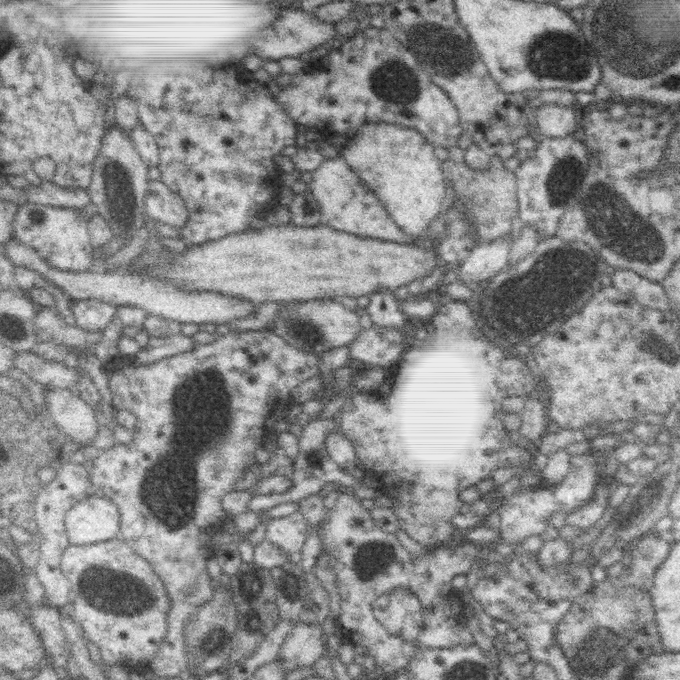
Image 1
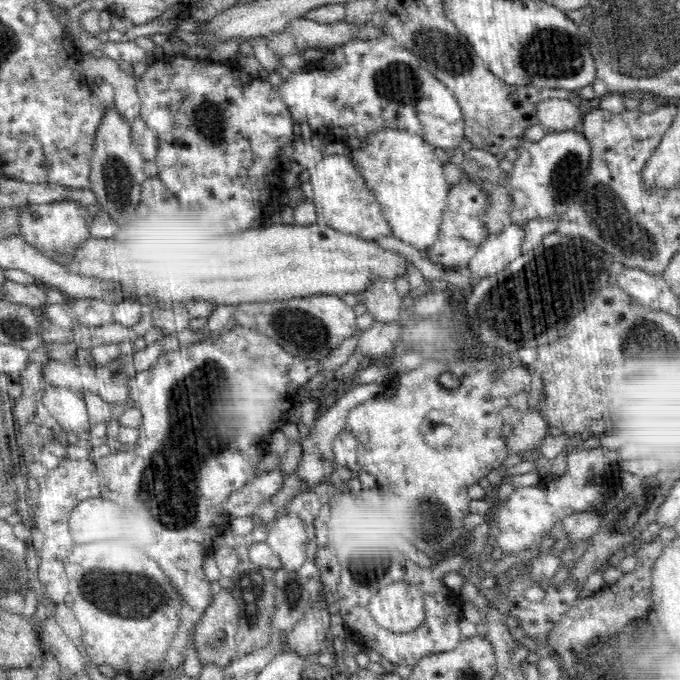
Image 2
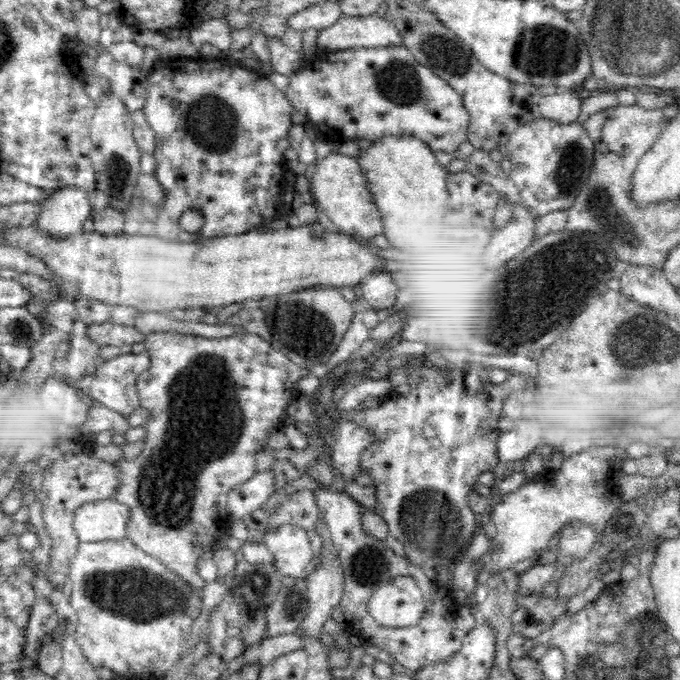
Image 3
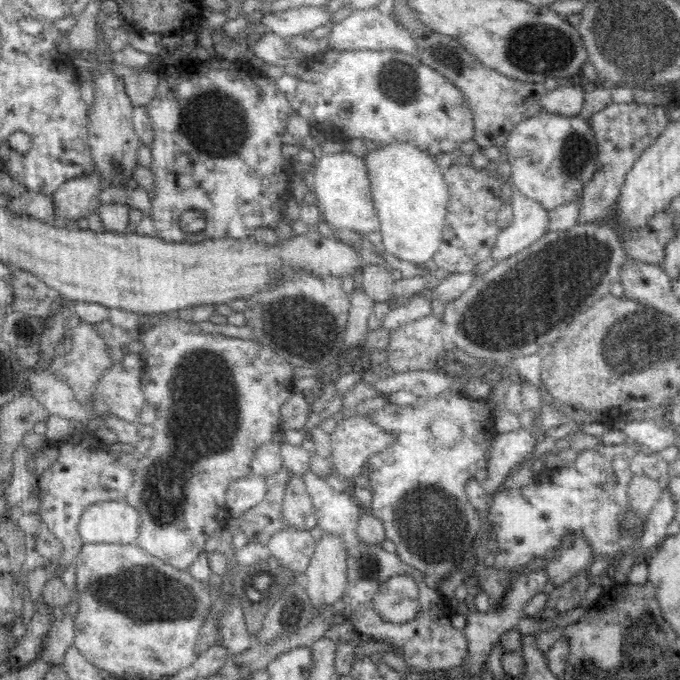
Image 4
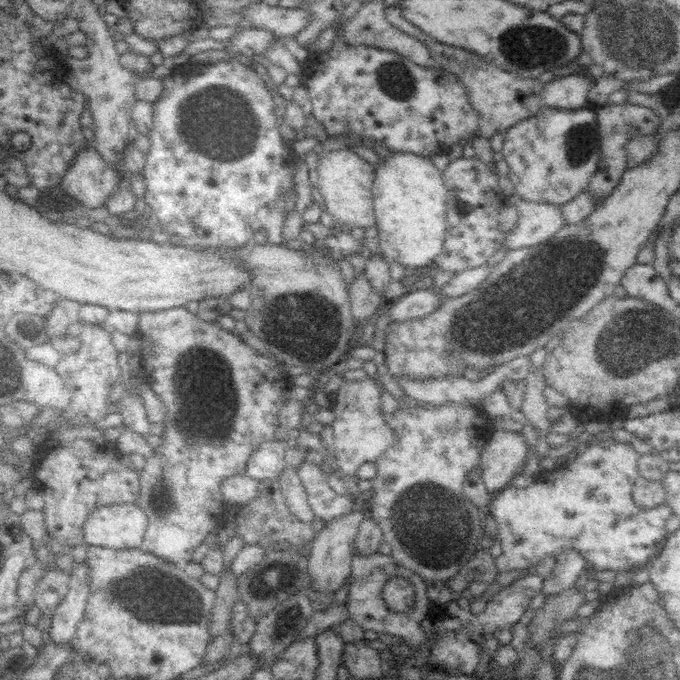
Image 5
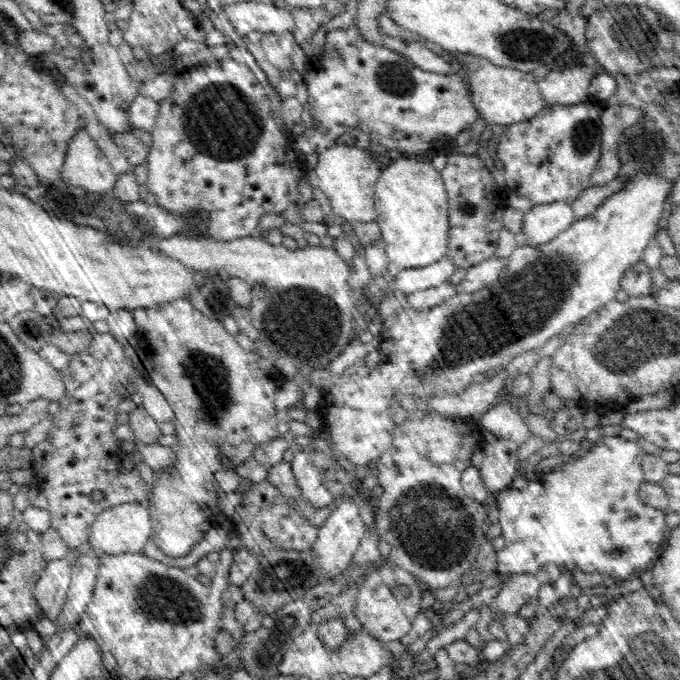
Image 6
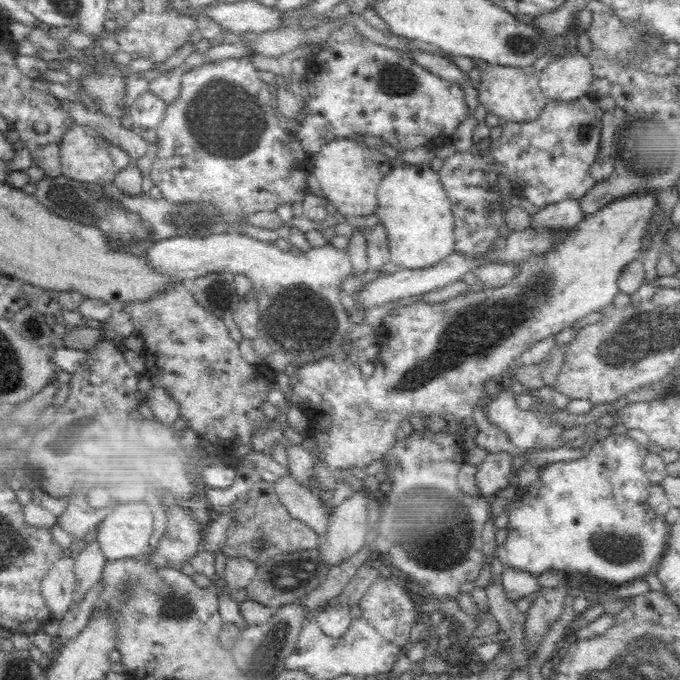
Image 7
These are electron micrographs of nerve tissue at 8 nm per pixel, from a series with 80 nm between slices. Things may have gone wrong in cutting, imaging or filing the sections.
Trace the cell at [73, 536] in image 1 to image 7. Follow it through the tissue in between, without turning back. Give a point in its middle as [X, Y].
[127, 533]

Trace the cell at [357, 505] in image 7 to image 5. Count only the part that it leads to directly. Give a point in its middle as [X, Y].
[330, 561]

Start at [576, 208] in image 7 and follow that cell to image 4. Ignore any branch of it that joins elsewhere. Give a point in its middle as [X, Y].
[530, 223]

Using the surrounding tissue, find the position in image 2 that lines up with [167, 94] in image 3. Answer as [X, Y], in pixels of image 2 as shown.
[167, 94]

